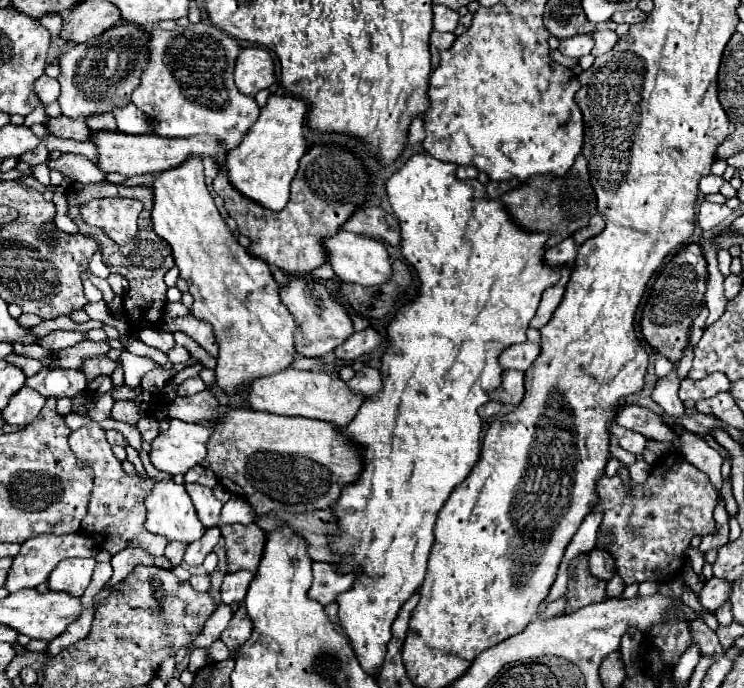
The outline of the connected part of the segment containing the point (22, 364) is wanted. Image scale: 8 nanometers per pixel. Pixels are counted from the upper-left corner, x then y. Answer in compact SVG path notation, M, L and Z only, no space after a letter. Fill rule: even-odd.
M8 355L6 361L18 369L24 371L26 377L32 377L36 375L40 369L42 369L42 363L38 359L28 359L28 357L20 357L20 355Z

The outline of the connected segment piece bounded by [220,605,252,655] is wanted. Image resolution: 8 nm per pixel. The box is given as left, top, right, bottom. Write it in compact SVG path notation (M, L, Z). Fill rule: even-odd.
M240 605L240 609L234 613L230 625L226 627L226 631L220 635L220 639L226 643L226 647L230 649L230 655L232 655L240 645L244 645L250 639L250 633L252 633L252 621L246 615L244 607Z

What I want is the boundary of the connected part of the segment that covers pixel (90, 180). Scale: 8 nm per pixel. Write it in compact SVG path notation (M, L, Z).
M74 153L60 155L58 159L48 159L48 167L56 169L56 171L62 171L72 181L78 181L78 183L84 183L84 185L86 183L88 185L96 185L96 183L106 181L106 173L102 173L84 155L74 155Z

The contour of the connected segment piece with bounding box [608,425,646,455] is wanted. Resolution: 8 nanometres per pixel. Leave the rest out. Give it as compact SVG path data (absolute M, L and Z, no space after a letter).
M610 425L610 435L612 437L618 437L618 445L626 451L630 451L632 455L642 455L644 447L646 447L646 437L642 437L640 433L634 433L634 431L628 431L628 429L622 429L618 425Z

